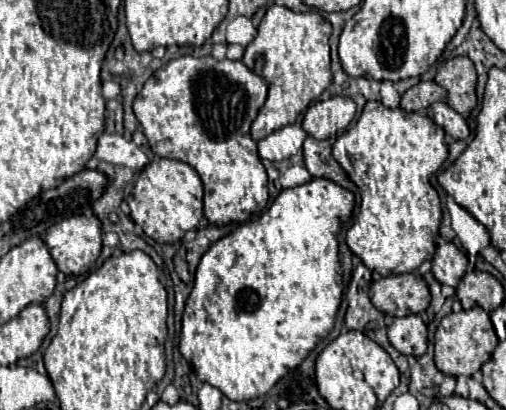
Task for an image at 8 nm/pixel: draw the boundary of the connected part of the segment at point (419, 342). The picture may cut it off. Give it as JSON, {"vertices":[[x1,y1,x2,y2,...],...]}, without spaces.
{"vertices":[[420,315,394,317,392,325,388,327,388,339,402,355,424,355,428,349,426,335,426,325,420,319]]}

